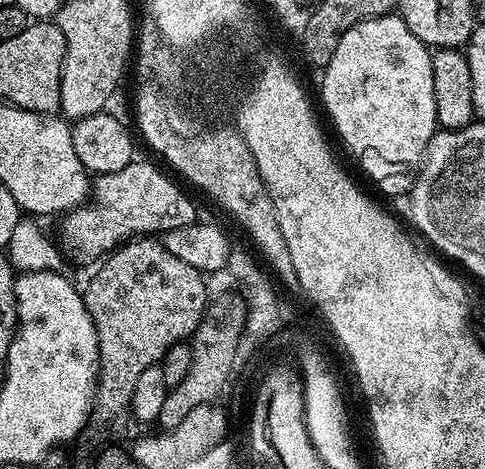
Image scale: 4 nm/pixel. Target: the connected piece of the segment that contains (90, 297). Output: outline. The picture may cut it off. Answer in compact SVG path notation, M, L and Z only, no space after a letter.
M153 236L126 241L98 266L101 267L97 275L83 286L87 312L91 312L91 320L99 336L101 361L101 372L97 375L97 396L93 412L89 415L88 429L94 430L101 438L113 438L123 433L125 425L131 422L131 396L135 396L135 384L139 376L143 376L147 368L160 364L172 346L192 339L201 319L206 317L207 278L200 270L191 268L191 264L183 264L183 260L171 256L164 241Z

